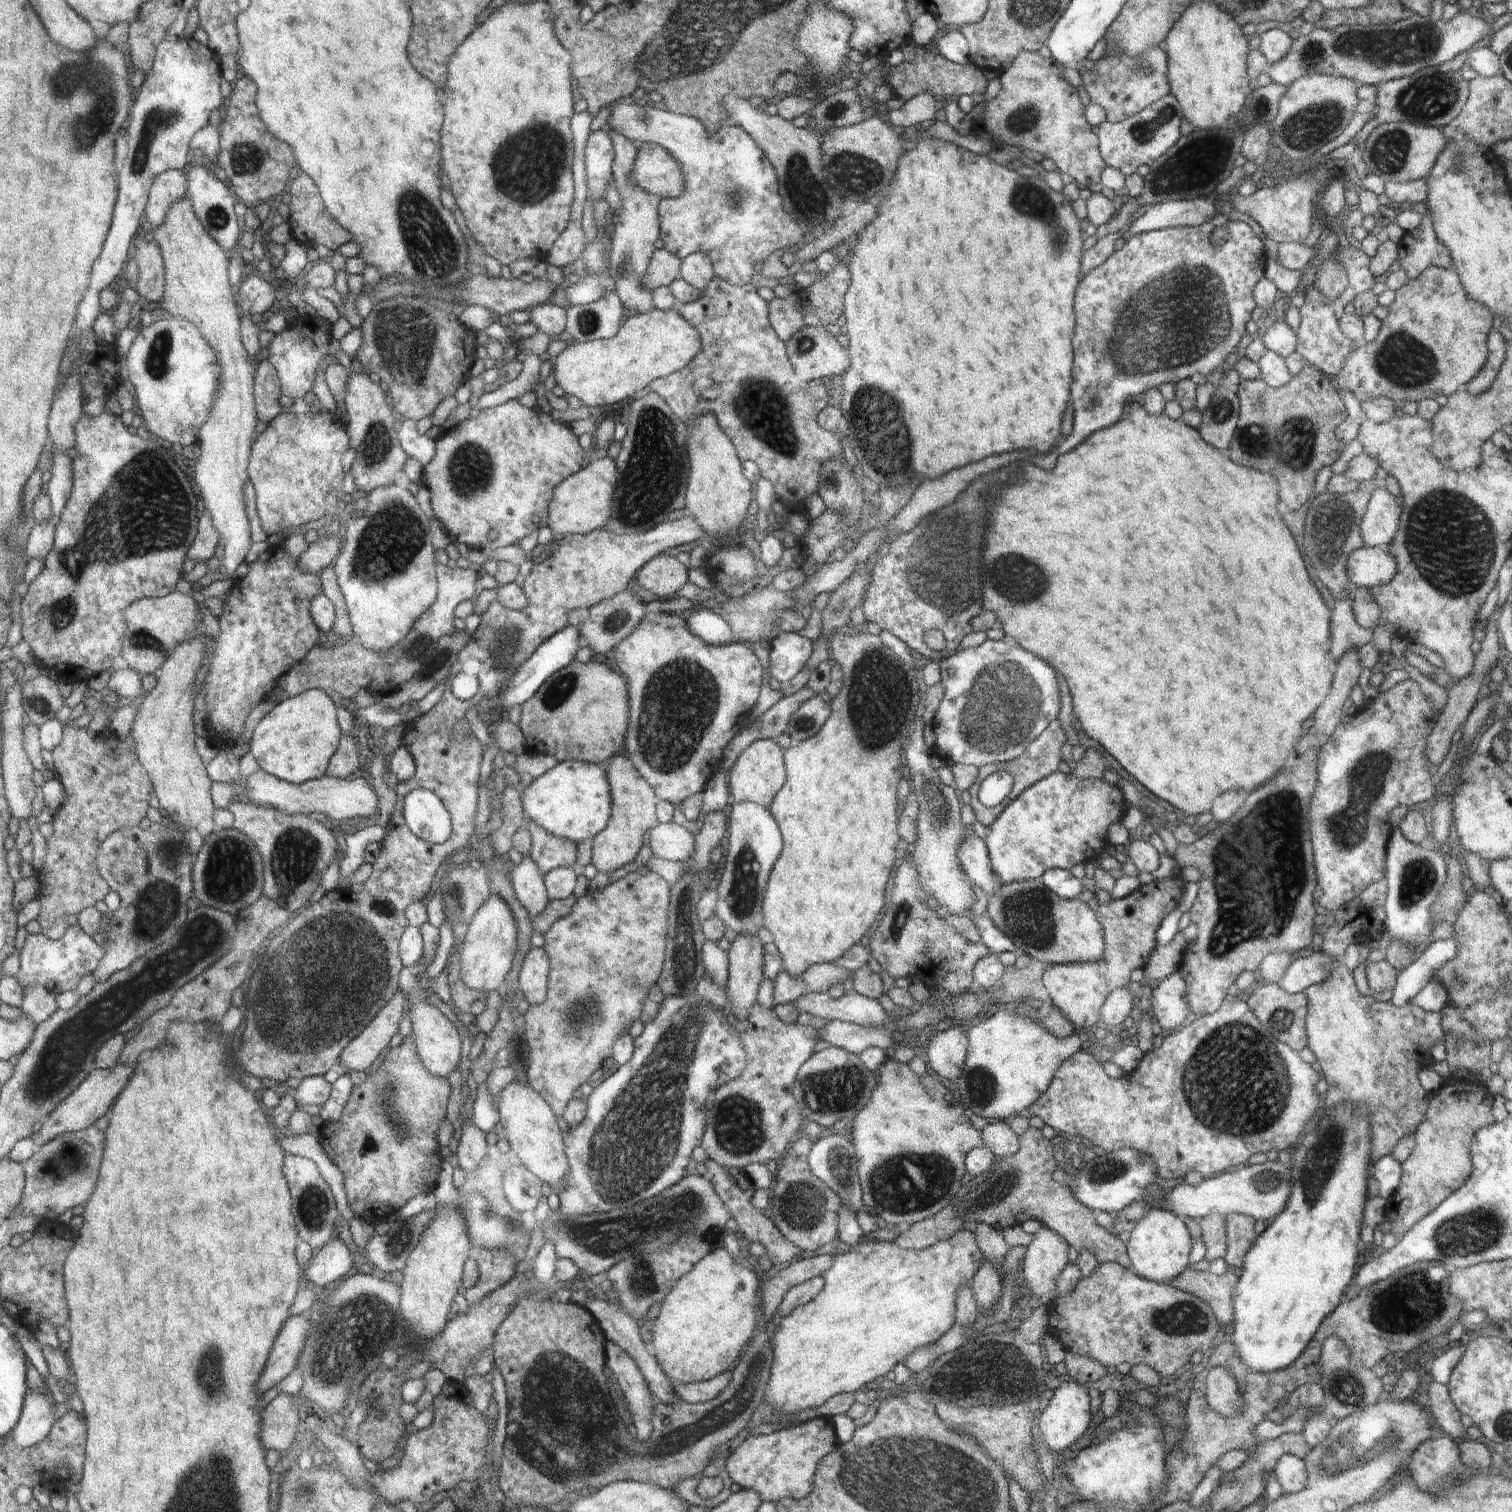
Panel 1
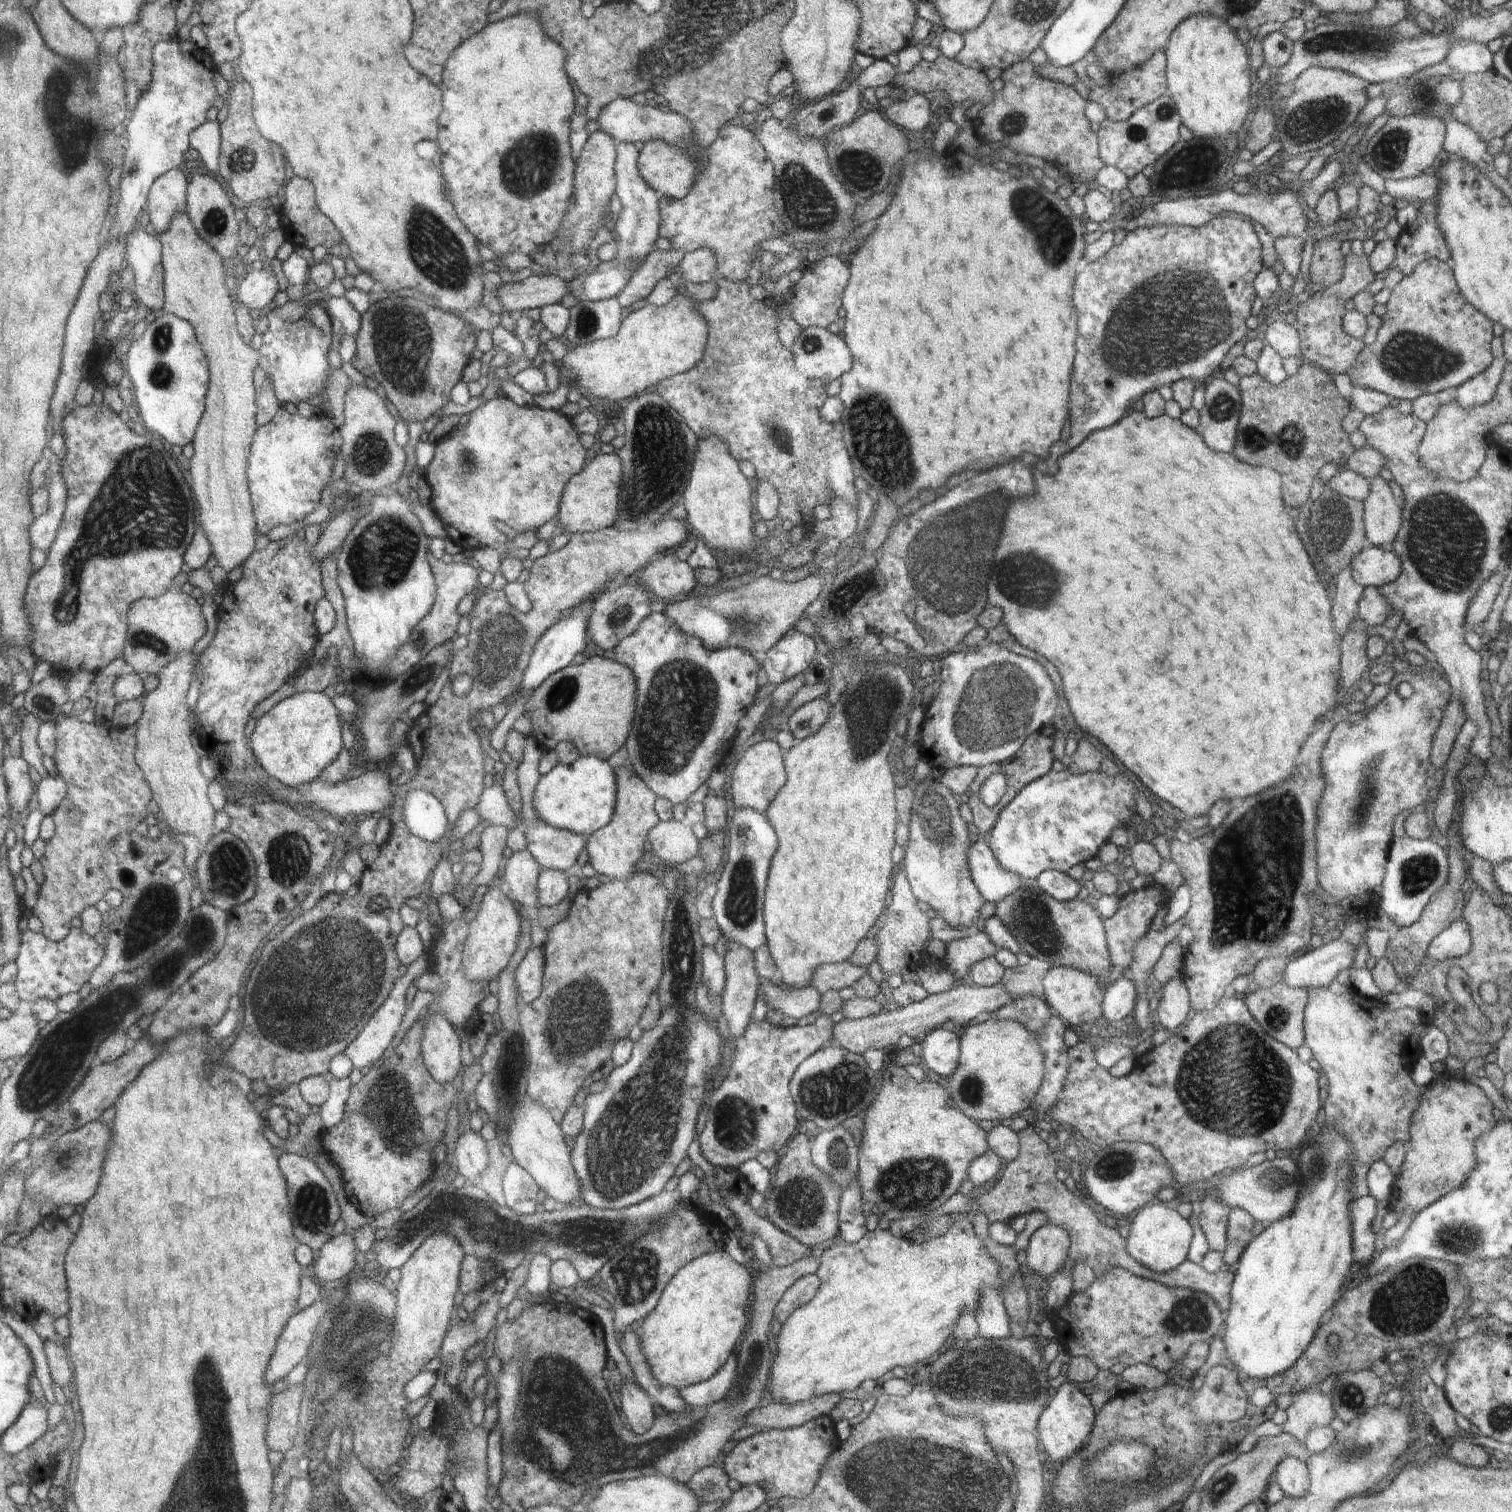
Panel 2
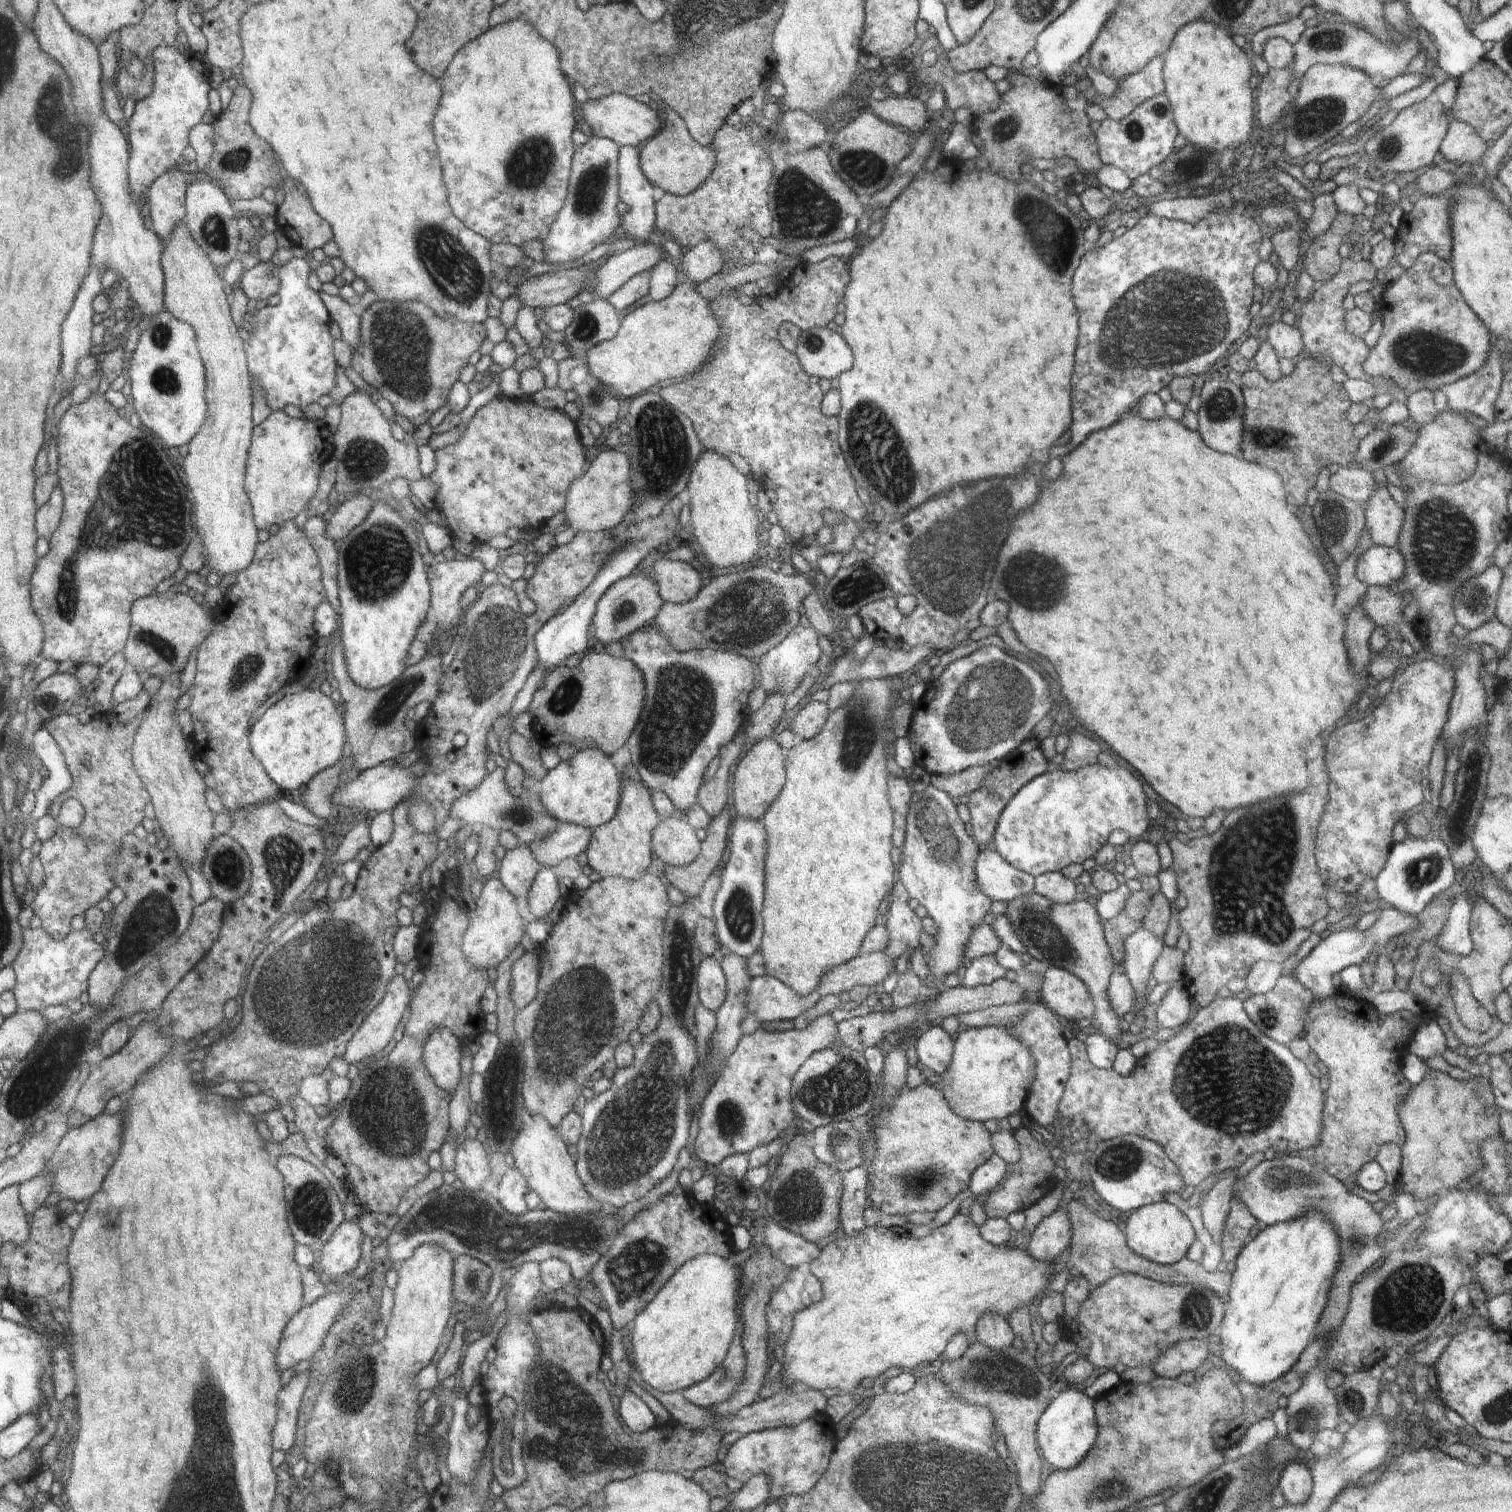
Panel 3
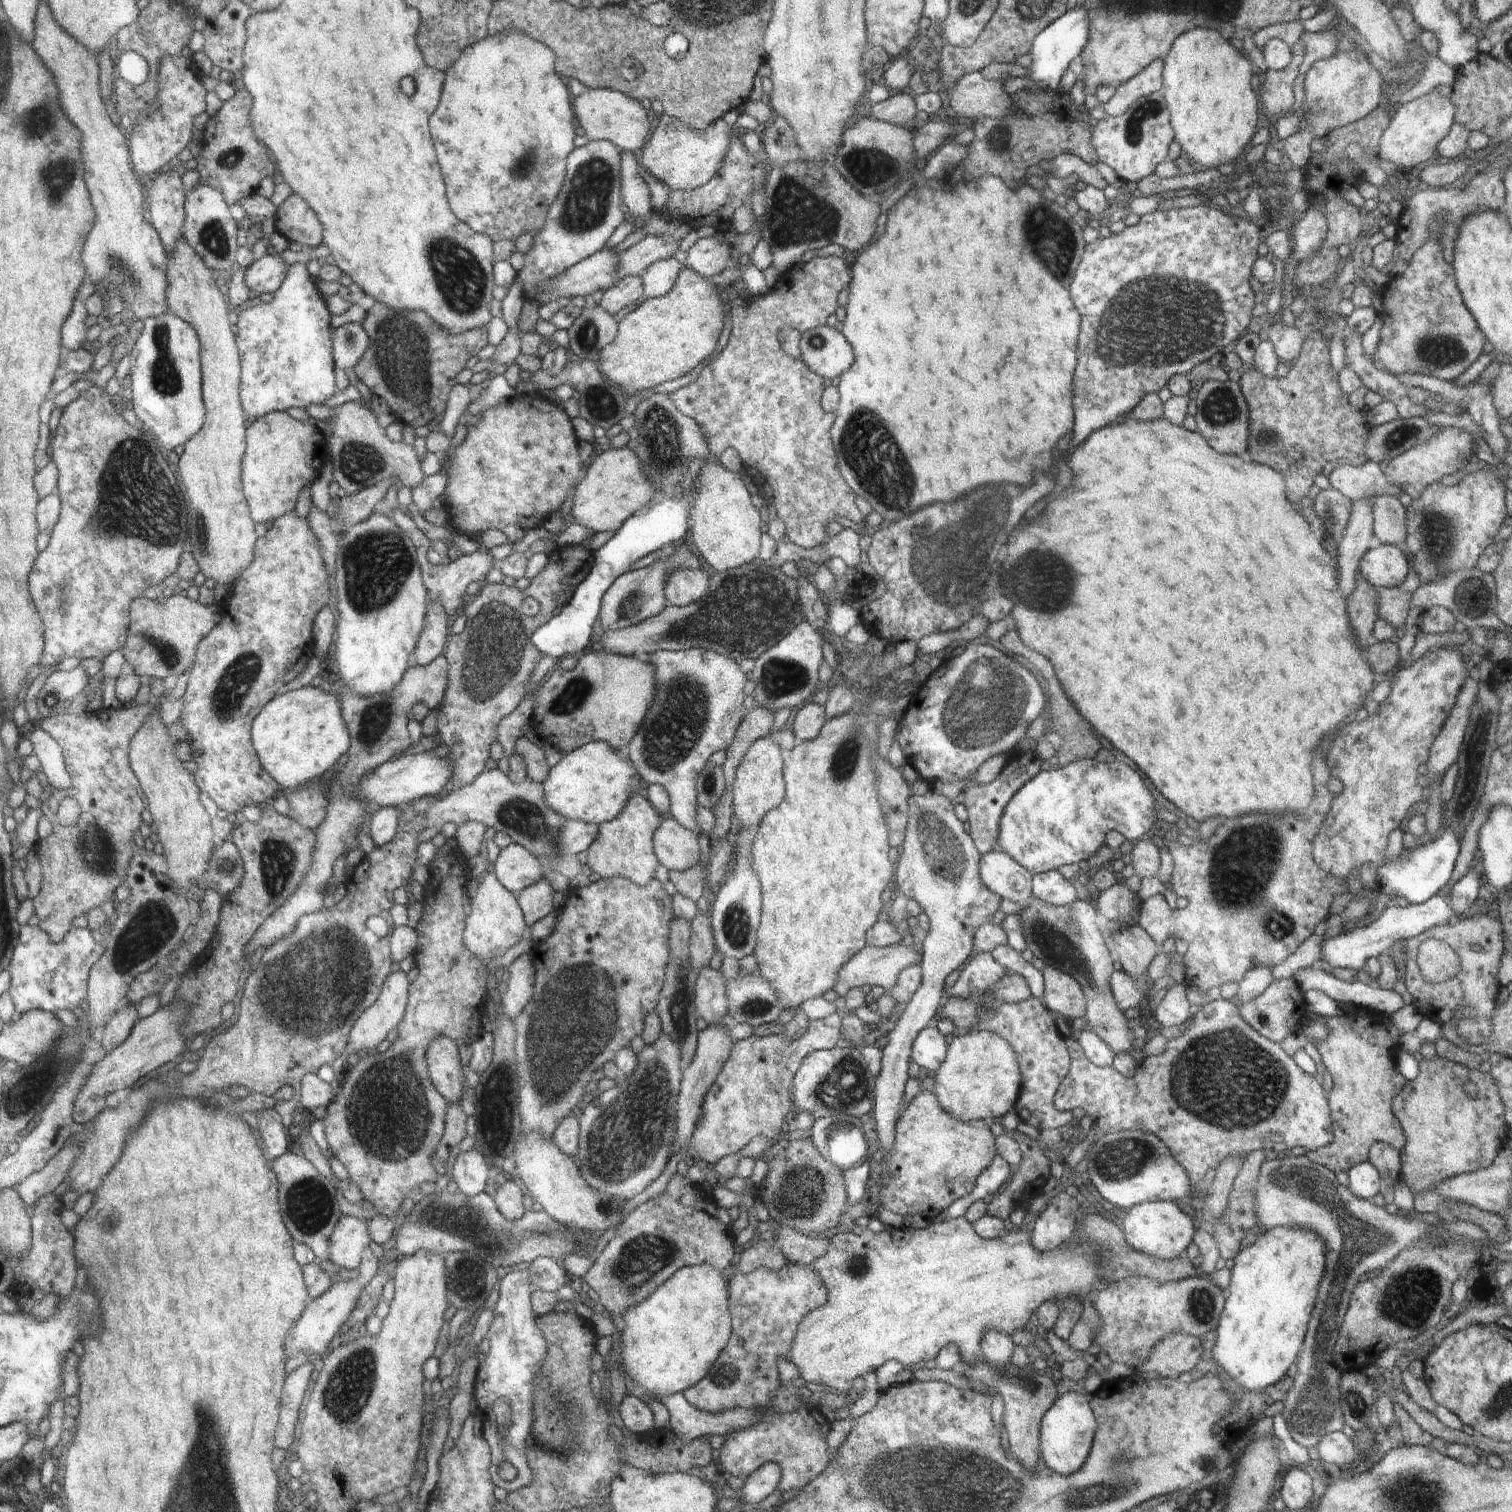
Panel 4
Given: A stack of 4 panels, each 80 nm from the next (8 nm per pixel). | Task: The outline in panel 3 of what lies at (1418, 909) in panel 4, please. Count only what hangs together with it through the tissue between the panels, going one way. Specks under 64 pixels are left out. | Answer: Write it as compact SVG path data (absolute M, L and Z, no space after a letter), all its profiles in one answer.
M1384 905L1378 920L1368 930L1360 932L1360 930L1354 929L1345 932L1340 928L1333 928L1330 936L1321 940L1308 957L1300 960L1294 966L1291 976L1312 992L1314 1001L1326 1000L1334 989L1332 982L1334 974L1351 965L1360 965L1371 953L1383 951L1390 942L1390 938L1406 934L1406 932L1416 930L1416 928L1418 928L1418 916L1410 916L1406 912L1400 912L1396 908Z

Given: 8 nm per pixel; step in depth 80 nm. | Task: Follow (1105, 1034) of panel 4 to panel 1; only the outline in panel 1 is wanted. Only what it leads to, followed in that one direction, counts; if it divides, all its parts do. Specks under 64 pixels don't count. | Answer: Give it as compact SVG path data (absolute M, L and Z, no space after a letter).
M1042 880L1014 881L1003 884L997 893L988 897L986 906L990 920L1014 943L1018 952L1029 955L1032 959L1042 961L1047 966L1053 964L1089 963L1103 957L1103 925L1095 913L1080 899L1064 899L1052 892Z

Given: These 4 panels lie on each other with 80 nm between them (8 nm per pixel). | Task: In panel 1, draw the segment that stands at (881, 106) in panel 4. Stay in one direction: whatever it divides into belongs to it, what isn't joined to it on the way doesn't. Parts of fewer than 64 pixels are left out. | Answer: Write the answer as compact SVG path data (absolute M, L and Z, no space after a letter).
M920 93L920 96L906 99L900 108L889 112L888 122L900 130L910 130L910 126L918 127L922 122L932 120L934 112L936 108L934 108L932 94Z

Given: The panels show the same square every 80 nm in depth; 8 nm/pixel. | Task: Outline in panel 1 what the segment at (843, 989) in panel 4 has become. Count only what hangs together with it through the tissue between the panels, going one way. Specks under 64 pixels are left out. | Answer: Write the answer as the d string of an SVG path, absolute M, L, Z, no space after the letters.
M820 963L809 966L802 974L791 975L786 969L782 969L773 980L773 995L777 1003L788 1004L797 1000L808 993L828 993L831 986L843 983L847 978L851 967L842 967L832 963Z

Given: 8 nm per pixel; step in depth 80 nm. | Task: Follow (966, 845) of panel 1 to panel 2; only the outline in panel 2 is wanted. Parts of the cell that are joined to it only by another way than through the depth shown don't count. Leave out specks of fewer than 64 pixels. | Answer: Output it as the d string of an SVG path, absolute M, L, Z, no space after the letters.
M974 839L968 851L969 868L975 884L988 902L998 902L1016 889L1028 886L1028 880L1004 870L987 840Z

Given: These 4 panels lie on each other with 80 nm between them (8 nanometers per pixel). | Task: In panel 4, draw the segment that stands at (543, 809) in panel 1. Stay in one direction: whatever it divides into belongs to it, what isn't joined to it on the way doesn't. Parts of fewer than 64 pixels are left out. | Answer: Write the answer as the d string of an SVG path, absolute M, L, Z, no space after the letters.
M593 741L562 757L551 768L546 782L542 783L542 789L546 802L556 812L562 812L562 816L568 820L602 825L615 820L627 808L632 795L639 791L636 772L629 758L621 758L618 750L608 742Z

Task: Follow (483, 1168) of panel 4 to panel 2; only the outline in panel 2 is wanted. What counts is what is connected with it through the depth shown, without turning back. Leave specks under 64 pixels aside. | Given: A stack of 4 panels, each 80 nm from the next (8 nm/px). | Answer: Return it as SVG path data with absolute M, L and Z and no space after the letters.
M467 1129L460 1135L455 1144L454 1167L467 1180L467 1184L475 1184L475 1180L486 1168L489 1154L488 1143L479 1132Z

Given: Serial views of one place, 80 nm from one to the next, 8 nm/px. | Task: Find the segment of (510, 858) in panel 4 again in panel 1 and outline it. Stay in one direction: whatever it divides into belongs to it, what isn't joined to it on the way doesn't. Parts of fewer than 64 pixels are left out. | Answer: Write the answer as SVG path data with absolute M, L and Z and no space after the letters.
M529 856L523 857L519 866L511 864L510 876L517 899L533 919L546 908L549 901L539 868Z

